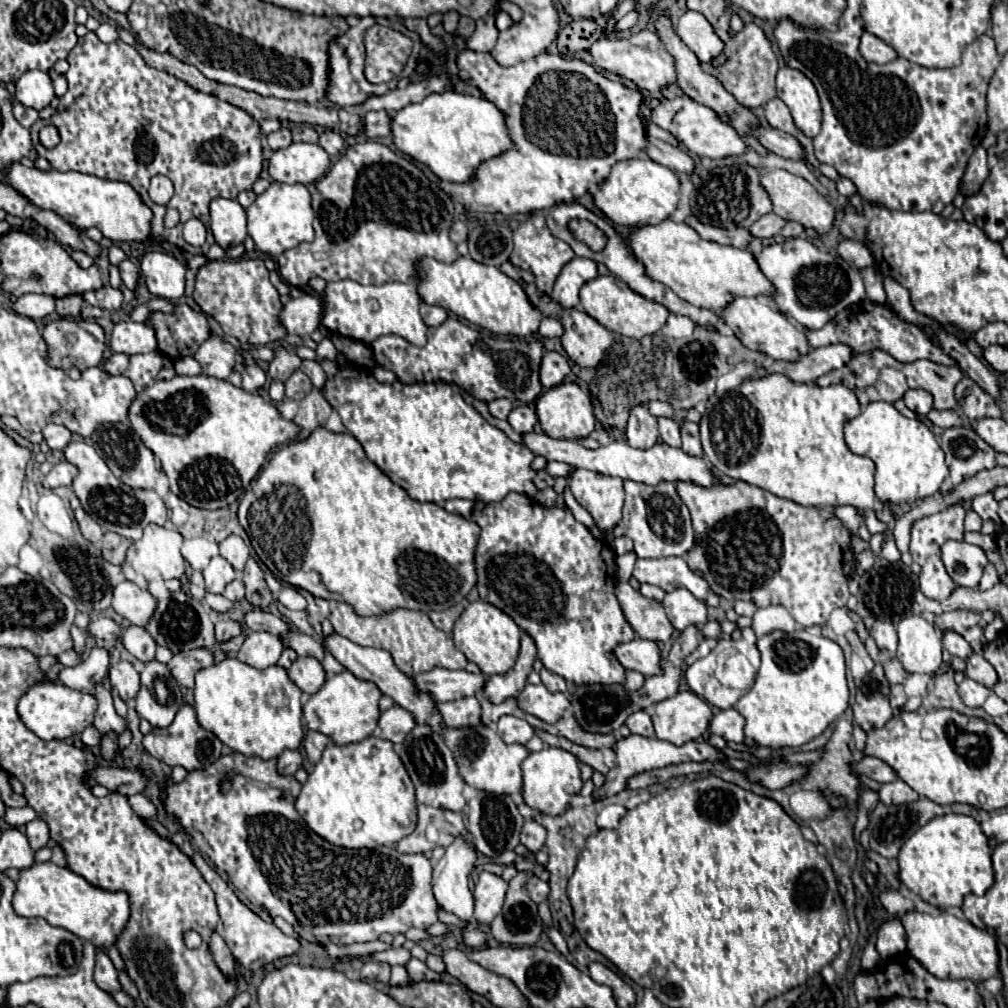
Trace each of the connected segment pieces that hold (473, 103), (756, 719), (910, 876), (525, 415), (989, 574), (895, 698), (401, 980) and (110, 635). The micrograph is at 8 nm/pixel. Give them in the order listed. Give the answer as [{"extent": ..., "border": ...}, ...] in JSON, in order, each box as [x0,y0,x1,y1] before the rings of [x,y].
[{"extent":[391,92,511,182],"border":[[[457,92],[431,94],[423,102],[393,112],[391,136],[403,154],[429,166],[435,176],[449,182],[467,182],[477,164],[511,146],[503,114],[485,98]]]},{"extent":[735,630,849,750],"border":[[[807,630],[795,632],[771,632],[757,638],[757,648],[761,652],[761,666],[753,688],[739,698],[735,710],[745,718],[745,736],[755,740],[759,746],[771,750],[797,748],[819,734],[823,734],[829,724],[833,724],[849,704],[849,688],[846,678],[846,662],[843,650],[825,636],[813,636]]]},{"extent":[899,814,993,908],"border":[[[945,814],[921,826],[899,850],[899,880],[925,902],[949,908],[961,906],[967,894],[985,894],[993,884],[991,850],[981,826],[963,814]]]},{"extent":[507,406,537,434],"border":[[[517,406],[517,408],[511,410],[507,422],[513,426],[515,432],[529,434],[529,432],[533,432],[533,426],[537,424],[537,416],[535,416],[533,408],[529,408],[529,406]]]},{"extent":[979,564,999,588],"border":[[[989,564],[989,566],[985,568],[985,572],[983,572],[983,578],[981,578],[979,586],[987,586],[987,588],[993,588],[995,584],[999,584],[999,576],[997,576],[997,572],[995,572],[993,564]]]},{"extent":[889,686,907,710],"border":[[[891,686],[891,692],[889,692],[889,702],[891,702],[891,706],[895,708],[895,710],[899,710],[905,702],[907,702],[907,696],[905,696],[905,692],[903,692],[903,686]]]},{"extent":[389,966,409,986],"border":[[[393,966],[393,968],[391,968],[391,980],[389,980],[389,984],[391,984],[391,986],[403,986],[403,984],[407,984],[407,982],[409,982],[407,970],[405,970],[403,966]]]},{"extent":[87,618,119,640],"border":[[[93,618],[87,626],[87,632],[93,638],[101,638],[101,640],[115,640],[119,638],[119,626],[111,620],[111,618]]]}]

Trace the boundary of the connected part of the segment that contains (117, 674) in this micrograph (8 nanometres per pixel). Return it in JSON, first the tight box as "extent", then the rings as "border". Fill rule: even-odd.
{"extent":[109,662,141,702],"border":[[[119,662],[119,664],[111,666],[109,678],[111,678],[111,686],[119,692],[121,700],[125,700],[125,702],[133,700],[141,688],[139,672],[133,668],[131,662]]]}

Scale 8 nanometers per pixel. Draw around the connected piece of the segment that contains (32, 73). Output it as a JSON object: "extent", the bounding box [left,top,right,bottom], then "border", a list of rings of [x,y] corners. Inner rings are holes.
{"extent":[15,70,55,110],"border":[[[29,70],[29,72],[25,72],[17,80],[15,88],[17,88],[15,98],[23,106],[27,106],[27,108],[43,110],[55,98],[51,78],[49,78],[47,72],[41,72],[41,70]]]}

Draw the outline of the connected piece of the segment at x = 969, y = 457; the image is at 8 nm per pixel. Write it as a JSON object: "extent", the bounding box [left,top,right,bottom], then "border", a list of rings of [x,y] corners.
{"extent":[941,428,995,486],"border":[[[949,428],[941,436],[941,448],[951,470],[949,480],[953,486],[965,478],[973,478],[977,472],[995,468],[995,450],[979,438],[973,428]]]}

